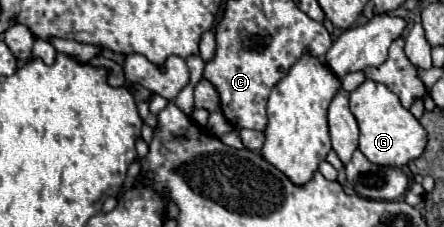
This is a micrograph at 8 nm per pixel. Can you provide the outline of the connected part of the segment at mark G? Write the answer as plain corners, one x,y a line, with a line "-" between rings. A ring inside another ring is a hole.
364,81
356,91
350,93
350,111
354,113
360,127
360,151
370,163
402,169
424,153
426,131
418,119
400,105
398,95
394,95
386,85

